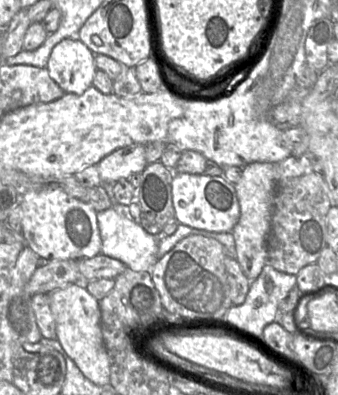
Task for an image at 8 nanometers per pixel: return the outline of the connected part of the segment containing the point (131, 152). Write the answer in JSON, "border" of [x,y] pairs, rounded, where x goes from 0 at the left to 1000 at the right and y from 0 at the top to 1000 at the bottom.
{"border":[[[396,362],[311,395],[287,415],[302,463],[340,463],[393,438],[420,435],[438,418],[429,367]]]}

